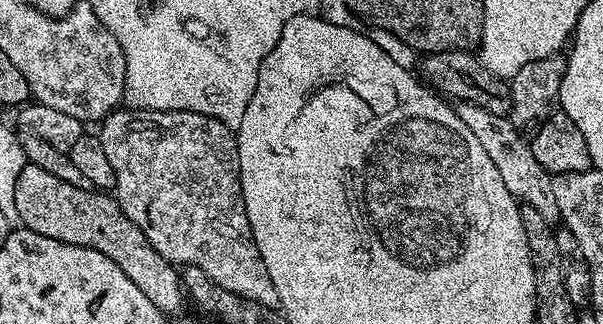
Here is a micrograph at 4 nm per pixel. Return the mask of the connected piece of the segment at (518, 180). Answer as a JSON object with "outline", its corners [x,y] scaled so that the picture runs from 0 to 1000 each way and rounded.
{"outline":[[[779,312],[766,315],[761,346],[768,380],[774,380],[774,392],[784,398],[784,414],[798,429],[801,466],[814,478],[814,503],[828,515],[828,540],[841,574],[841,590],[847,590],[847,602],[856,608],[862,630],[879,630],[902,676],[922,685],[930,654],[927,627],[920,627],[920,590],[914,590],[915,543],[897,512],[894,491],[887,491],[882,444],[872,426],[871,435],[864,426],[869,423],[866,401],[854,395],[842,358],[816,349]]]}

